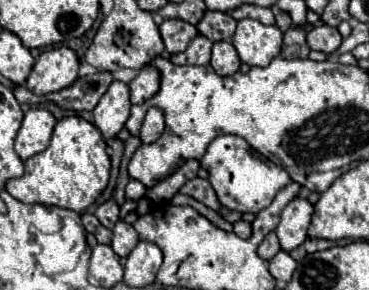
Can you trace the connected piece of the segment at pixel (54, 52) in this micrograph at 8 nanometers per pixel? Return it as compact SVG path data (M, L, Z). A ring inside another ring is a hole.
M53 47L39 55L25 87L35 95L47 95L73 85L79 77L79 57L69 47Z

